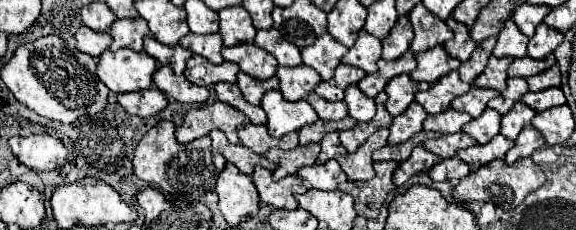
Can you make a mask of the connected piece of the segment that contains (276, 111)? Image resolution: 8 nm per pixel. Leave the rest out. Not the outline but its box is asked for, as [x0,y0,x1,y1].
[261,90,317,138]

